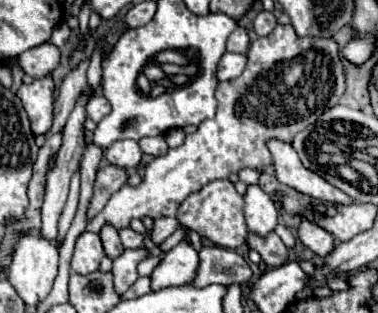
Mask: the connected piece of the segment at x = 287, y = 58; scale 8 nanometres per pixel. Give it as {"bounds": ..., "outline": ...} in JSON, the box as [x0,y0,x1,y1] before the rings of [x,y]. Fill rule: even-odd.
{"bounds":[86,25,346,233],"outline":[[[278,25],[268,37],[258,37],[250,49],[248,49],[248,65],[244,69],[244,73],[238,79],[232,81],[222,81],[218,83],[216,89],[216,99],[218,99],[218,109],[214,119],[206,119],[198,125],[196,133],[186,135],[184,143],[176,149],[168,149],[166,155],[156,157],[144,173],[144,179],[138,187],[130,187],[124,185],[120,187],[110,201],[106,203],[106,207],[88,221],[86,231],[94,231],[100,233],[100,229],[110,223],[112,227],[126,229],[130,227],[132,219],[142,219],[142,217],[174,217],[180,203],[192,195],[198,193],[206,183],[214,181],[214,179],[228,179],[230,173],[238,173],[244,167],[252,167],[252,169],[266,169],[268,165],[272,165],[272,155],[266,147],[266,143],[270,139],[278,139],[284,143],[290,143],[294,139],[294,135],[302,129],[306,129],[308,125],[312,125],[324,111],[332,109],[342,93],[344,93],[346,85],[344,85],[344,65],[340,59],[340,49],[336,45],[334,39],[324,39],[324,37],[304,37],[300,39],[292,25]],[[250,85],[252,85],[252,117],[250,117]]]}

